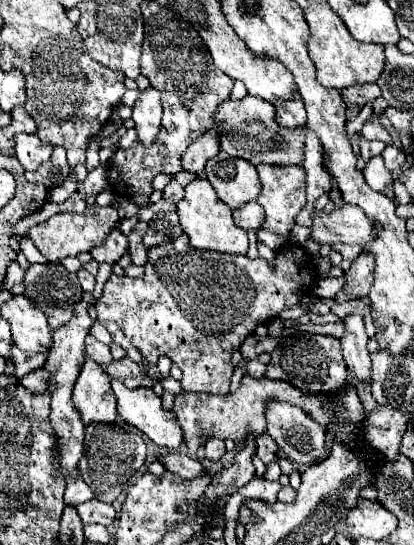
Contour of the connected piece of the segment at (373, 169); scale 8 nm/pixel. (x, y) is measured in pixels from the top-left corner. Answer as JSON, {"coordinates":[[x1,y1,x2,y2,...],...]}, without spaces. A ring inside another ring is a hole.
{"coordinates":[[380,156,372,158,366,166,364,166,364,178,366,182,378,190,378,192,384,192,386,196,392,196,394,198,394,190,392,190,392,174,390,170,384,166,384,160]]}

